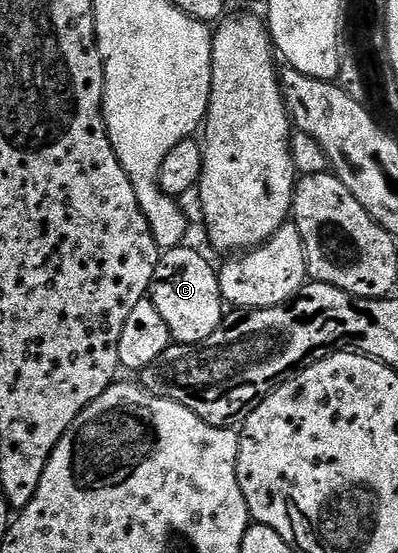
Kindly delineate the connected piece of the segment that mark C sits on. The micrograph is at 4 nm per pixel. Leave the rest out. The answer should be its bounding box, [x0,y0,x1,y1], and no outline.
[149,245,225,344]

